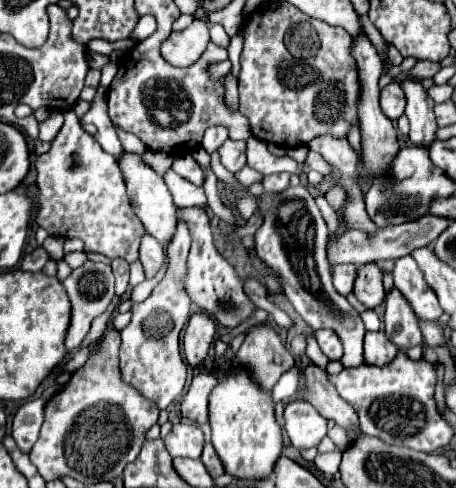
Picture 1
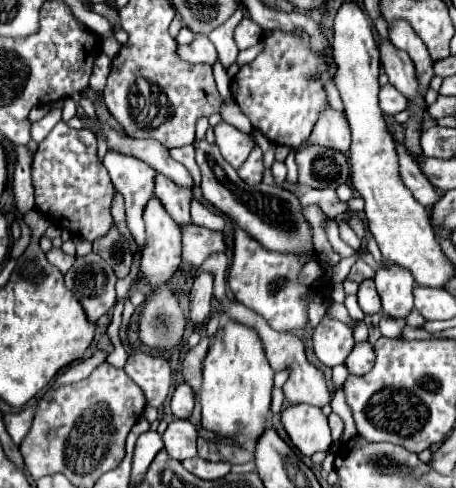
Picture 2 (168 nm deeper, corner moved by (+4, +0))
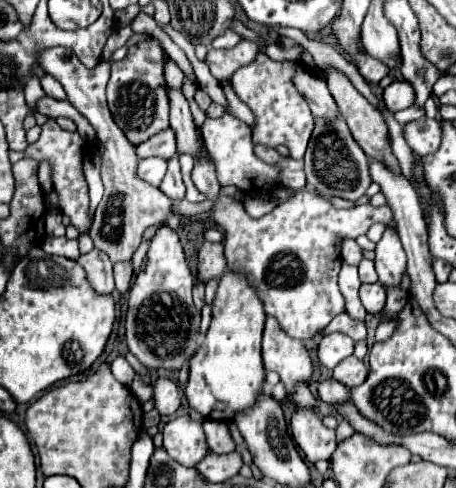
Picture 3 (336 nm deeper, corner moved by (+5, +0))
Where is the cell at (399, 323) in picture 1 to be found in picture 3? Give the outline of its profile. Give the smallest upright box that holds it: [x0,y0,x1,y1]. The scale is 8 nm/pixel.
[376,227,406,285]

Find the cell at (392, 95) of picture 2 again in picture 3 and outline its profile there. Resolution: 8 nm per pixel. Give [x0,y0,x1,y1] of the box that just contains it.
[384,81,414,113]

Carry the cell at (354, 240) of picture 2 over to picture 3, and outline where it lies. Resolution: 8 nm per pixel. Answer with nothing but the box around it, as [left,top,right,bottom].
[342,239,362,265]

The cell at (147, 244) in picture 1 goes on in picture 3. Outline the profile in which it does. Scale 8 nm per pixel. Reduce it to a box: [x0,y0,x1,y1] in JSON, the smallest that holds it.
[138,157,166,185]

